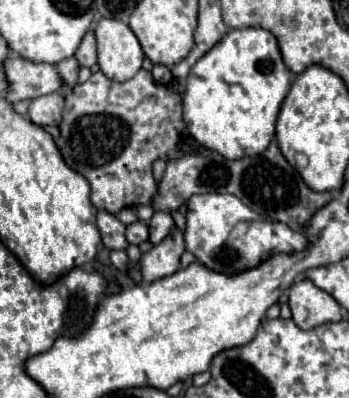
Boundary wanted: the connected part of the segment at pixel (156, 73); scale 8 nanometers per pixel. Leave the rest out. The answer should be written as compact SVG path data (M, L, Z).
M153 66L151 70L151 74L153 74L153 78L157 80L157 84L169 84L171 80L173 80L173 76L171 76L171 70L167 68L167 66Z

